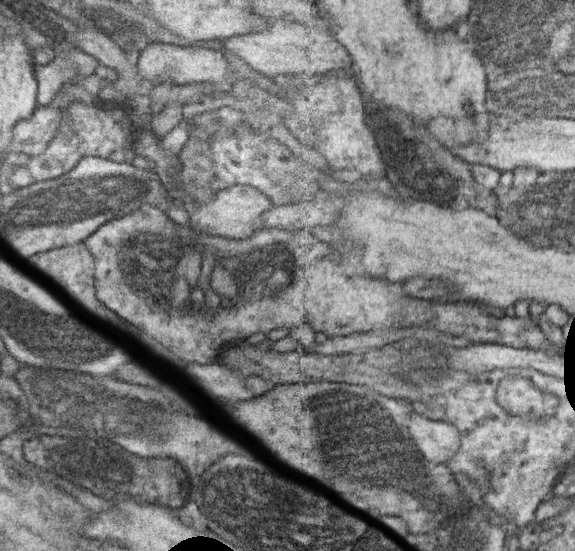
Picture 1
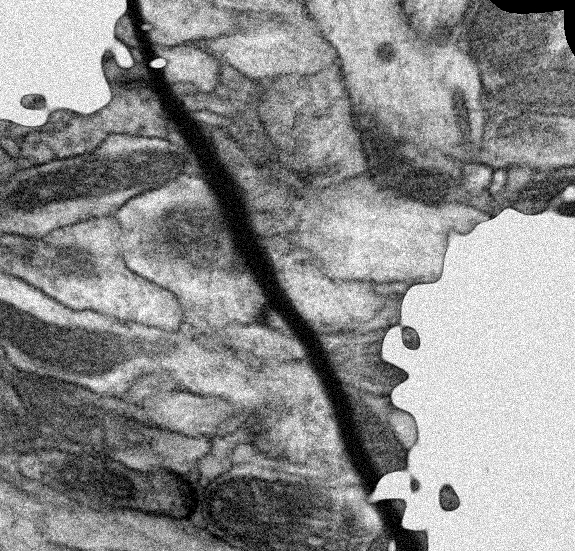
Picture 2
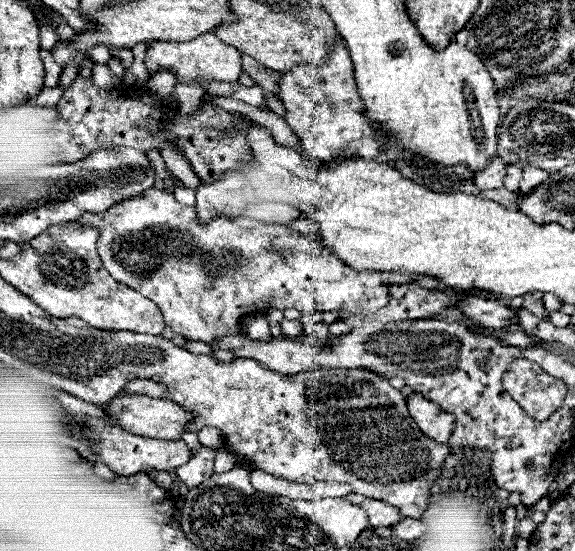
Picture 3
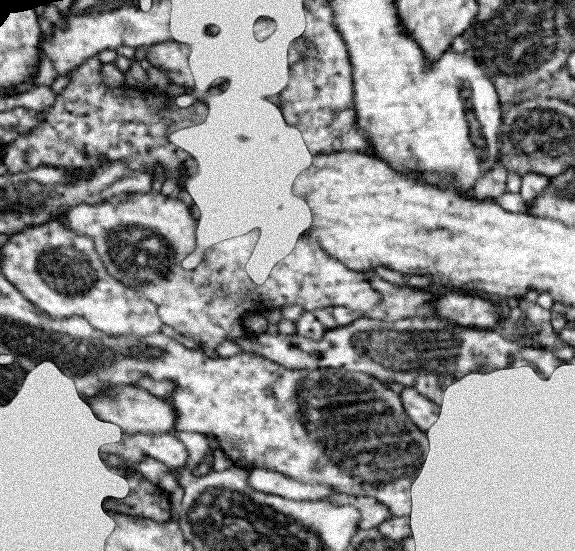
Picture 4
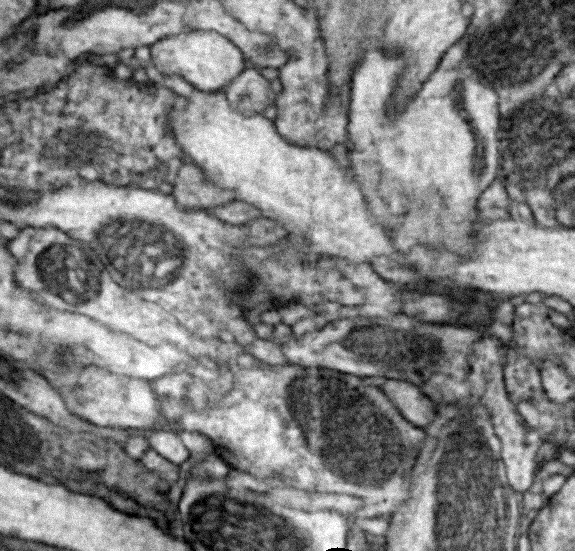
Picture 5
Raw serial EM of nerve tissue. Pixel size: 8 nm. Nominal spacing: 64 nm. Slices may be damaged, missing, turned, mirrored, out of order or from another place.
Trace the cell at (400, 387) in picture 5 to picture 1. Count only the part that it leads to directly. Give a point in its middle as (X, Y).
(438, 442)

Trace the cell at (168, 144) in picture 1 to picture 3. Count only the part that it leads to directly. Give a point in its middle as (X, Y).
(190, 97)

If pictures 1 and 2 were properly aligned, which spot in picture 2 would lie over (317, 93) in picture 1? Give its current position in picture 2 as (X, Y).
(304, 96)

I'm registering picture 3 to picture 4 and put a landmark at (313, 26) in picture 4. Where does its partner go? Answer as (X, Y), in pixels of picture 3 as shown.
(313, 26)

